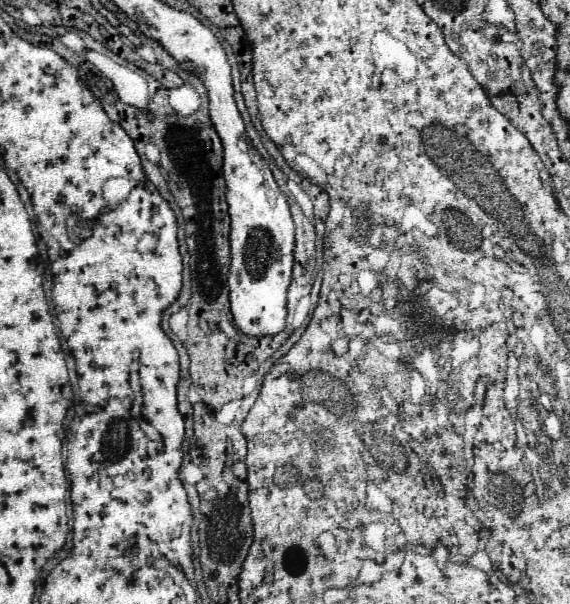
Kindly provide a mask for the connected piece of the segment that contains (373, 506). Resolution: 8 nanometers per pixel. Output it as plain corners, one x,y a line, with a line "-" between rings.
369,481
367,485
367,499
365,499
365,507
369,511
381,511
381,513
391,513
393,511
393,503
387,497
387,493
383,493
383,487
377,487
375,483

